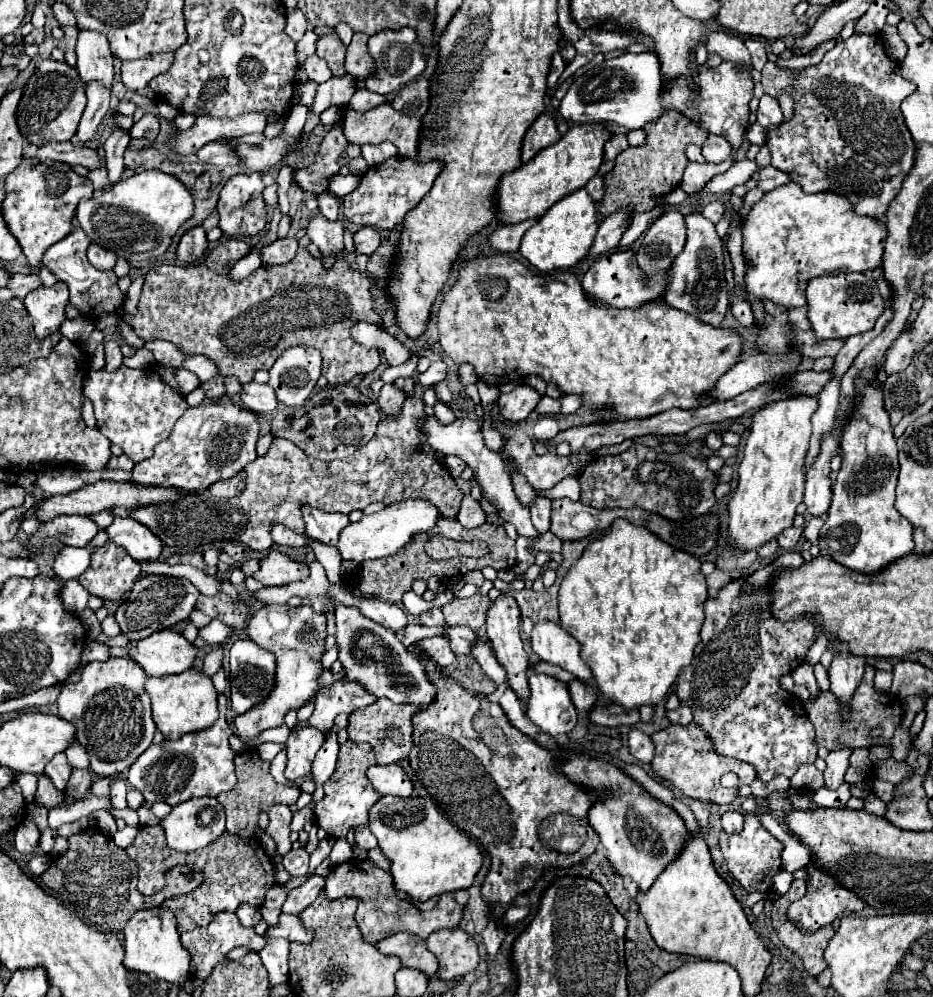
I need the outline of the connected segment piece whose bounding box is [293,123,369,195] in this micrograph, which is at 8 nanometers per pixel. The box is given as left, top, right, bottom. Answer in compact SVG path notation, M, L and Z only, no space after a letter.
M335 123L323 139L323 147L317 155L317 161L307 167L307 169L299 169L295 171L295 183L307 191L307 193L323 193L327 189L327 179L335 173L339 173L339 167L347 166L353 175L365 173L369 169L369 165L362 156L351 159L347 157L347 145L349 141L345 139L341 125Z

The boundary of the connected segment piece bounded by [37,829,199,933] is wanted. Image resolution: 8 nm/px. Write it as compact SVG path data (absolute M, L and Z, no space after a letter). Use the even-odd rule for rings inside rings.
M83 829L77 835L71 835L67 853L63 857L53 859L49 869L39 875L37 881L47 893L57 897L65 907L69 907L81 921L107 933L121 933L131 915L135 915L139 909L159 907L163 899L189 893L199 883L199 879L189 879L185 869L171 869L167 873L167 883L161 893L151 897L141 895L137 891L135 861L125 853L125 849L119 849L109 835L97 829ZM77 879L81 887L77 887Z

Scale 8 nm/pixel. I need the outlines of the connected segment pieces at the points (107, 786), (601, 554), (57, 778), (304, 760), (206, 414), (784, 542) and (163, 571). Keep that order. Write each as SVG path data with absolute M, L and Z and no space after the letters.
M117 773L115 777L105 777L105 779L97 779L95 783L93 783L93 787L91 787L91 791L93 791L93 795L101 795L101 797L109 797L111 795L111 783L113 781L119 781L119 779L123 779L123 773Z
M617 519L611 525L611 531L605 533L603 537L591 541L589 547L583 551L583 555L579 557L579 561L567 571L567 575L565 575L565 579L561 583L561 589L559 589L559 597L557 597L561 627L581 643L581 659L593 671L597 687L599 687L599 691L601 691L601 695L605 699L609 699L611 703L617 703L617 705L621 705L625 709L639 709L641 705L657 705L659 701L665 699L667 691L677 681L681 669L691 663L693 649L701 641L699 633L701 633L701 625L703 625L703 603L707 599L707 585L705 585L705 577L701 575L699 567L701 567L701 561L695 559L693 555L689 555L685 551L679 551L679 549L659 541L653 533L649 533L643 527L631 525L627 519Z
M57 753L57 755L47 763L45 773L51 777L53 785L55 785L59 791L63 791L65 785L67 785L67 779L69 779L69 775L71 775L71 765L67 763L67 759L65 759L63 753Z
M305 727L291 733L287 741L287 769L285 777L289 781L301 781L305 775L311 773L311 763L325 743L325 733Z
M229 399L201 403L197 407L187 409L187 413L179 417L169 437L155 447L153 457L133 467L131 479L143 485L177 487L183 491L205 491L211 483L219 479L235 477L249 461L253 461L257 457L257 439L259 423L255 413L231 403Z
M789 527L789 529L785 529L779 537L777 537L777 543L779 543L779 547L783 549L783 551L789 551L789 549L795 549L797 547L797 543L799 543L799 539L801 539L801 527Z
M155 561L155 563L141 563L141 569L143 569L143 573L187 577L197 585L199 593L203 593L203 595L215 595L219 591L219 585L221 585L221 581L217 577L211 577L203 569L195 569L189 565L167 565L167 563Z

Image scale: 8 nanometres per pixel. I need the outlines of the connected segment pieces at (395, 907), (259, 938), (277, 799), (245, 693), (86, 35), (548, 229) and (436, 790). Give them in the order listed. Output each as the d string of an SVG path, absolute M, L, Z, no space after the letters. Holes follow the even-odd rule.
M349 859L343 865L333 867L333 871L327 877L325 883L325 893L331 899L337 897L359 897L361 903L357 907L355 920L359 929L365 929L365 941L367 943L377 943L383 937L389 937L397 931L407 931L413 933L421 939L427 939L433 931L445 929L445 927L457 927L461 921L461 913L463 907L459 907L455 903L455 899L451 895L441 895L439 903L431 909L431 911L419 911L413 903L399 899L393 885L391 885L391 875L379 867L375 867L369 859Z
M217 913L209 925L181 933L181 943L191 953L191 975L195 979L205 981L211 975L213 957L225 957L225 953L229 953L235 947L247 947L247 949L259 953L265 947L267 937L255 933L253 927L243 927L239 923L239 919L235 917L235 913Z
M247 749L235 755L235 773L237 773L235 789L229 793L221 793L217 797L227 815L227 833L237 833L241 837L255 837L257 821L263 811L269 813L271 805L293 805L301 795L301 789L297 785L285 787L275 783L269 773L269 761L263 761L255 749Z
M239 639L233 643L229 653L229 685L231 685L231 709L241 715L249 711L251 707L259 705L259 701L267 699L271 695L271 689L275 687L275 657L271 657L269 651L255 645L251 639Z
M79 31L77 39L77 71L85 85L91 81L99 81L113 87L113 55L109 51L107 37L95 31Z
M579 189L563 201L557 201L543 217L537 219L537 223L527 229L523 235L519 253L539 271L551 271L551 269L565 269L573 267L579 259L583 259L591 247L591 241L597 231L597 219L595 219L595 201L587 195L585 189Z
M419 657L419 661L425 667L427 679L435 685L437 695L431 705L421 707L419 713L415 713L415 717L411 719L413 747L409 753L409 765L435 801L441 815L447 817L465 835L477 839L491 857L491 869L481 885L481 893L483 899L493 907L495 917L499 917L519 893L525 893L535 885L535 881L547 867L569 867L573 863L585 861L595 851L595 847L599 845L599 835L591 829L587 813L591 805L599 799L599 793L569 781L567 775L561 771L565 759L555 759L551 751L543 749L537 741L533 741L529 735L521 733L515 725L511 725L499 705L491 703L487 697L479 697L477 693L467 691L457 681L451 681L451 677L445 677L445 673L439 671L437 665L431 665L431 661L423 661L423 657ZM577 825L583 827L587 837L581 841L579 849L571 853L561 851L547 835L545 839L541 835L543 831L569 831L569 839L573 837Z

